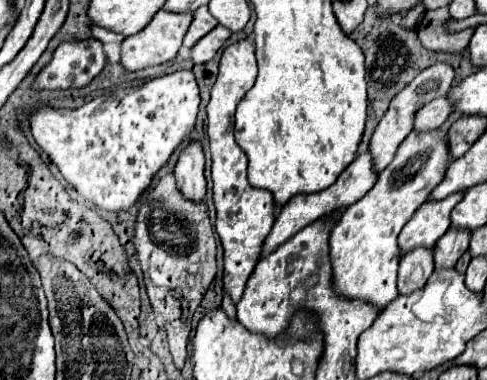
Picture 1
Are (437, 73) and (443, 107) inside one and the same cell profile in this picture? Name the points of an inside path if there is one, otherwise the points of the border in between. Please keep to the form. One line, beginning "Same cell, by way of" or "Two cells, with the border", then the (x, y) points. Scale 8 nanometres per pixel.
Two cells, with the border (413, 130), (416, 114), (426, 104), (432, 102), (432, 100), (435, 100), (436, 98), (439, 98), (443, 95), (448, 95)

